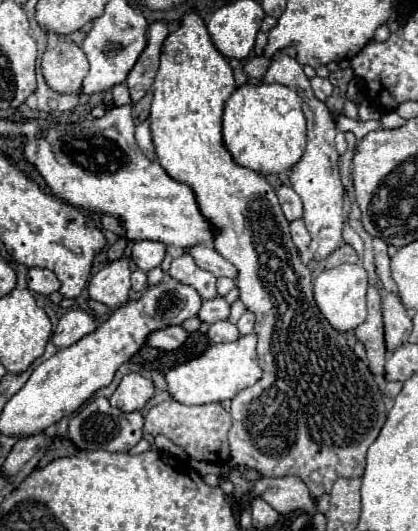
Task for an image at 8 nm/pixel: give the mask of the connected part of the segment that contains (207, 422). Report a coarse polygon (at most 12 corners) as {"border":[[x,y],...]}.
{"border":[[220,403],[152,407],[144,433],[188,457],[228,463],[230,413]]}

